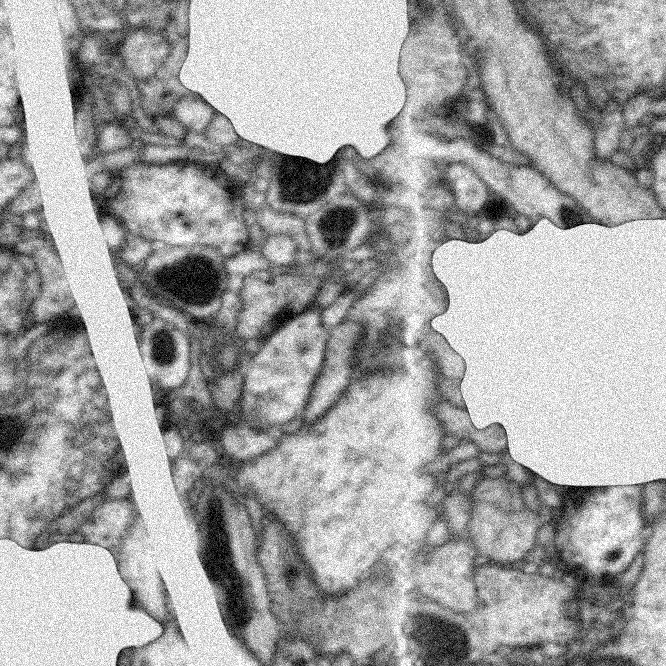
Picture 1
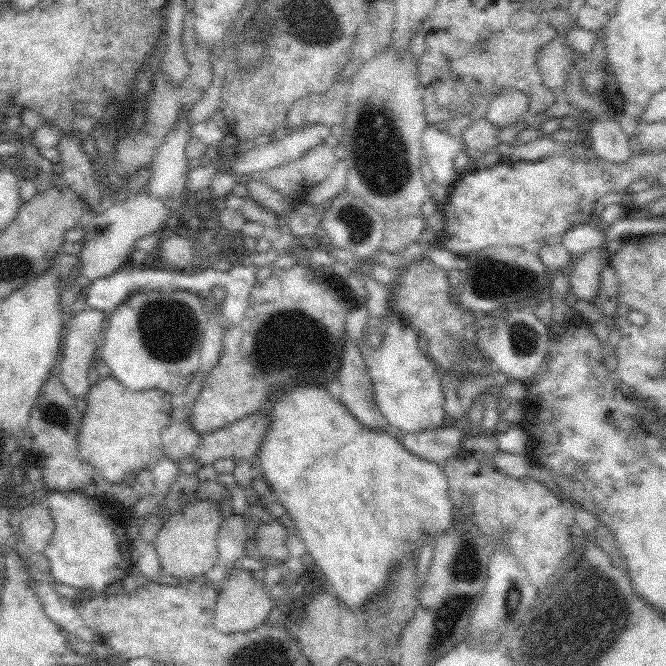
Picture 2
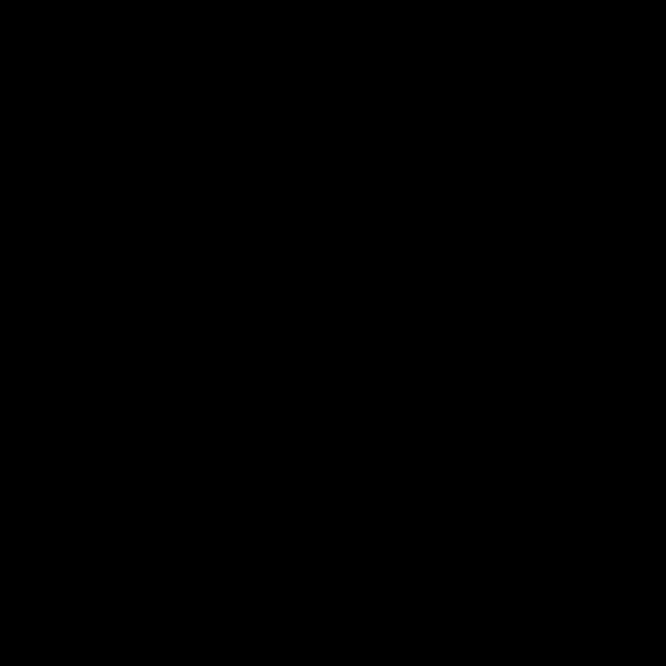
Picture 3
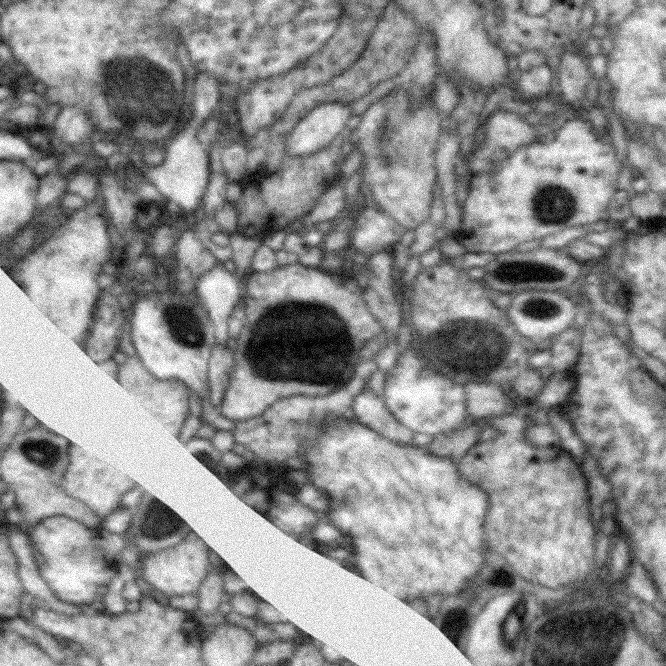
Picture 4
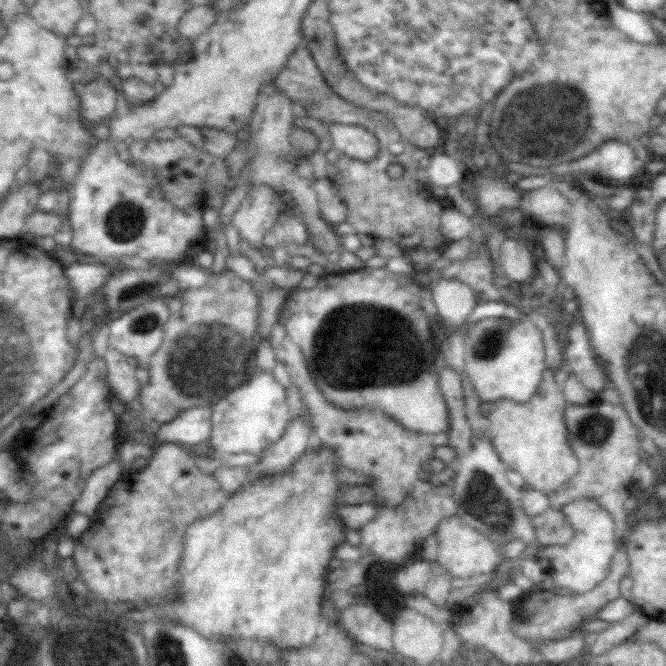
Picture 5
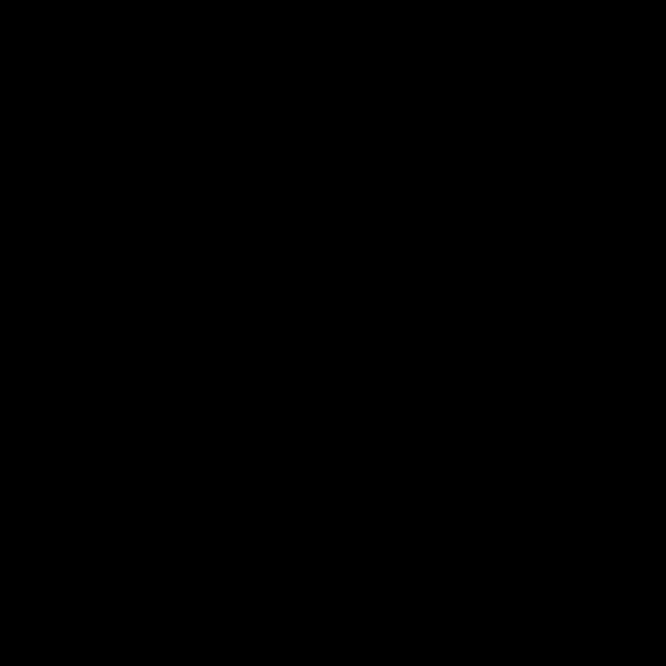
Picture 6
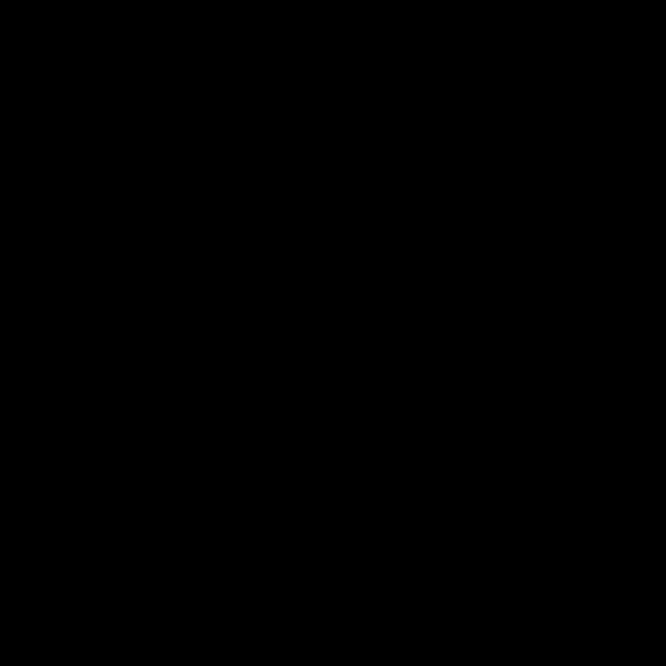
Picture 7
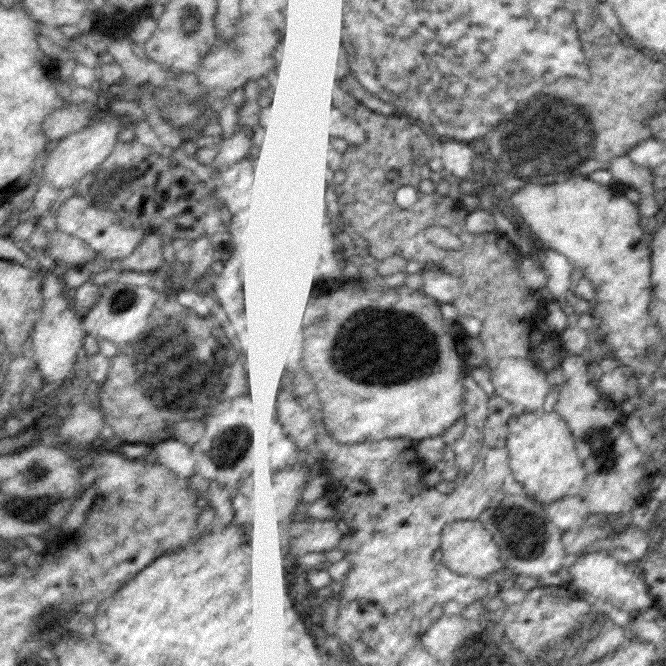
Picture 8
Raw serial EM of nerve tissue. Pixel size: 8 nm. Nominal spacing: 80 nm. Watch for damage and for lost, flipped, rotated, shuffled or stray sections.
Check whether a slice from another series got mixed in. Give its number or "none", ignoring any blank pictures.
none

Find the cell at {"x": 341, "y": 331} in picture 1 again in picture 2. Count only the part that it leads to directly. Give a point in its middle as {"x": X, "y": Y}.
{"x": 357, "y": 397}

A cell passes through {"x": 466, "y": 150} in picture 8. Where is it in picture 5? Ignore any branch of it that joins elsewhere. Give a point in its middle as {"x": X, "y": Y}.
{"x": 444, "y": 172}

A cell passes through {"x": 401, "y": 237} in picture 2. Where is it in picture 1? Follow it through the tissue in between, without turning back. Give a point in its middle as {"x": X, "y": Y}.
{"x": 273, "y": 225}

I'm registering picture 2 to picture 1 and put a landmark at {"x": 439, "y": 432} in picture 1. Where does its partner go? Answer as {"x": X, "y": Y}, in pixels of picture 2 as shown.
{"x": 247, "y": 447}

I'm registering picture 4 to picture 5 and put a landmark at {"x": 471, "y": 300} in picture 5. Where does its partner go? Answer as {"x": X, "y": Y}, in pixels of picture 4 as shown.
{"x": 202, "y": 291}

